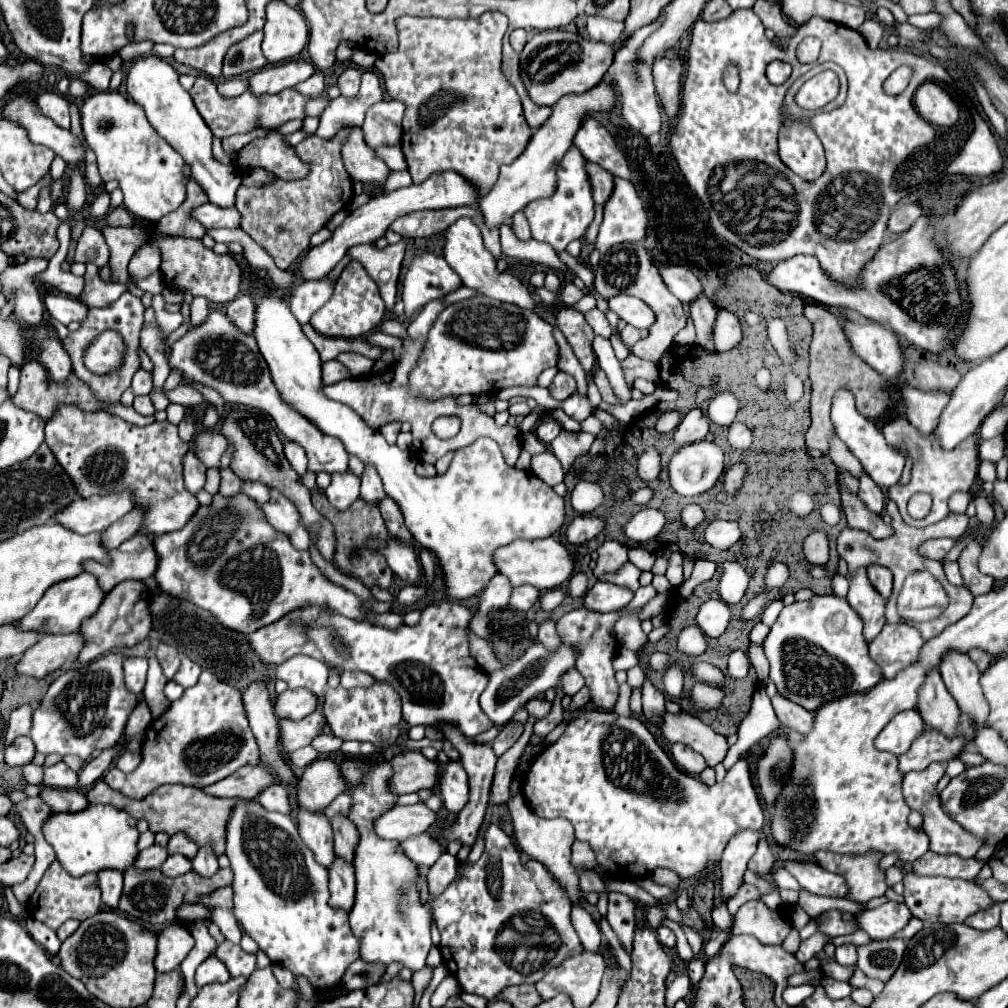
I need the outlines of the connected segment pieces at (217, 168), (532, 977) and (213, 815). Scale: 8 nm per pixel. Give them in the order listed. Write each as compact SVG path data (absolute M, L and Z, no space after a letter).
M150 54L140 56L132 62L128 76L126 76L126 94L132 102L144 108L148 122L162 134L190 164L192 178L202 186L202 190L208 194L210 202L222 208L230 208L236 204L236 190L242 184L242 178L238 176L234 166L220 164L212 158L212 132L198 114L190 94L180 86L176 70L164 62L162 58Z
M490 824L488 830L486 830L486 846L484 846L484 854L480 856L480 860L476 860L476 862L472 862L472 864L470 864L470 862L462 862L460 868L462 868L462 872L456 874L456 878L450 882L450 886L448 886L442 894L434 896L432 902L430 902L430 898L428 898L428 904L432 904L432 914L434 914L434 920L436 920L436 924L438 924L440 934L442 934L440 952L442 952L444 966L446 966L446 968L450 970L450 974L460 982L462 990L466 990L466 992L470 992L470 994L478 994L478 996L482 996L482 998L486 998L486 1000L492 1000L494 996L498 996L498 994L500 994L504 988L508 988L508 986L524 984L524 982L526 982L526 984L536 984L548 970L552 970L554 966L562 964L566 958L576 956L576 954L582 952L580 938L578 938L574 926L570 924L570 908L572 908L572 902L570 902L566 890L552 878L552 874L550 874L538 860L528 858L528 860L524 862L522 852L516 848L516 844L512 842L512 838L510 838L504 830L500 830L498 826Z
M98 780L86 792L86 796L88 796L90 804L110 804L110 806L116 806L118 810L128 812L136 820L140 820L140 818L148 820L150 830L154 834L166 832L166 834L172 836L176 832L184 832L192 840L196 840L198 846L210 844L218 856L224 854L224 850L226 850L226 842L224 842L226 824L228 824L232 810L236 808L236 802L240 802L238 798L232 798L232 800L230 798L214 798L214 796L204 794L200 788L184 786L184 784L164 784L154 794L150 794L148 798L132 800L132 798L126 798L124 794L118 794L116 790L112 790L104 780Z

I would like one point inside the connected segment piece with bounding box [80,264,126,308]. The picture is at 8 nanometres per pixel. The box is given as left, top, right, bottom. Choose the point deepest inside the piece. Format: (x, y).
(96, 292)

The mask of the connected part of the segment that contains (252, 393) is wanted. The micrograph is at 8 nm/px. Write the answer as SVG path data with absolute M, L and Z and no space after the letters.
M210 312L204 324L190 328L178 342L174 342L170 366L182 372L192 382L212 386L228 402L246 404L270 414L278 430L286 436L286 440L292 440L306 450L308 470L328 474L348 470L348 454L344 452L344 444L338 438L326 436L322 430L316 430L316 426L308 422L308 418L304 418L300 412L296 412L292 406L288 406L288 402L280 398L280 392L272 382L270 370L256 346L256 340L248 334L242 334L228 320L230 318L226 318L226 314L222 312Z

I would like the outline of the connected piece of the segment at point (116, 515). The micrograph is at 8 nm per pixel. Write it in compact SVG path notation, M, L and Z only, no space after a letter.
M124 490L106 496L78 498L56 514L56 522L72 532L90 534L106 530L112 522L128 514L128 510L132 510L132 498L130 492Z

